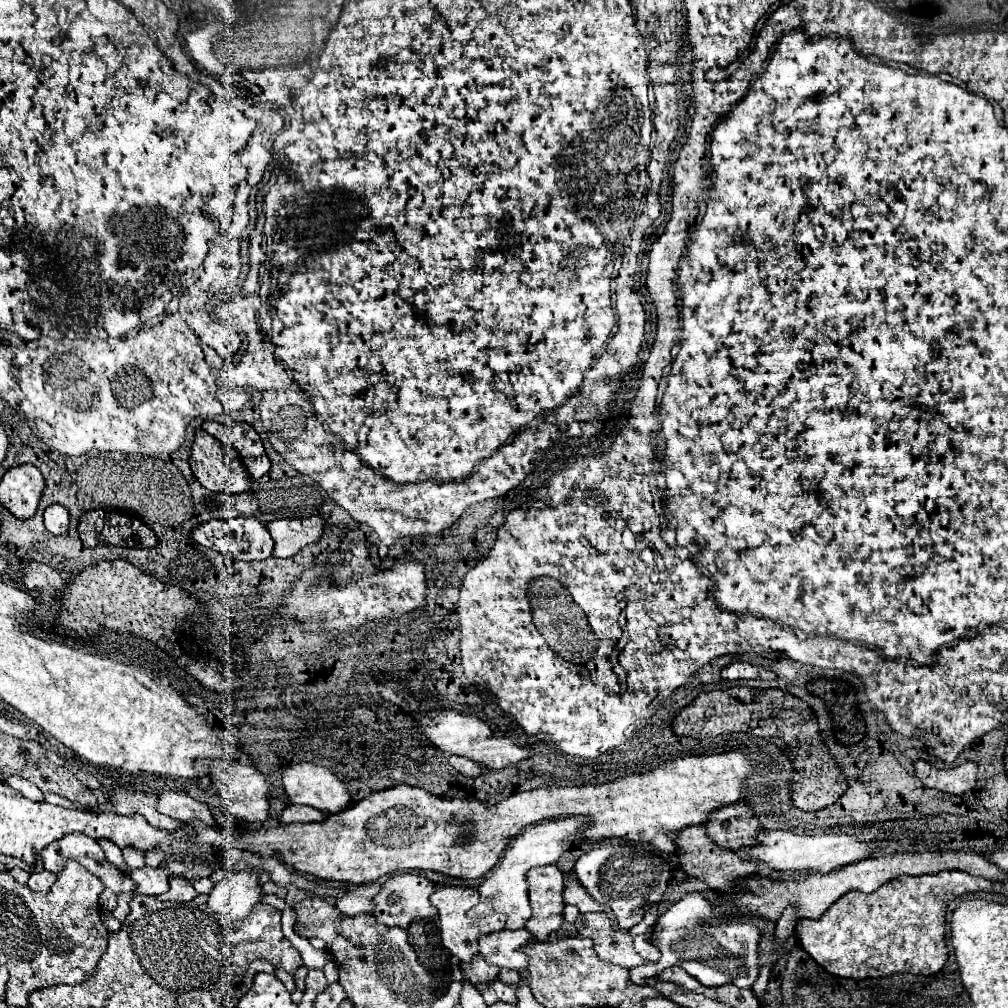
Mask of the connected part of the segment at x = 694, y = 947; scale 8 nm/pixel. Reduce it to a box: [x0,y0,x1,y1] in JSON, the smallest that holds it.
[652,894,760,988]

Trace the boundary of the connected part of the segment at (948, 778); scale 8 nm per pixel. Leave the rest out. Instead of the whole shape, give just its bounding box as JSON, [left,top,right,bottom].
[914,760,978,796]

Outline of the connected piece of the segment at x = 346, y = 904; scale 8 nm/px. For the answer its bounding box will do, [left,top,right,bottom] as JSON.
[336,884,380,916]

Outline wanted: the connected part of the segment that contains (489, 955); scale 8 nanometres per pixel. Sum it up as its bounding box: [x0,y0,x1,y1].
[478,930,534,972]

